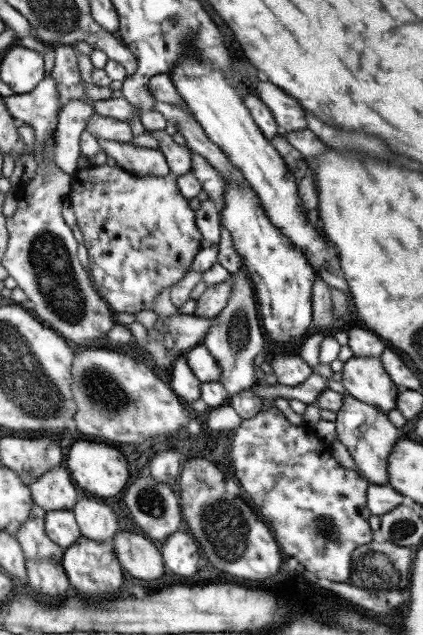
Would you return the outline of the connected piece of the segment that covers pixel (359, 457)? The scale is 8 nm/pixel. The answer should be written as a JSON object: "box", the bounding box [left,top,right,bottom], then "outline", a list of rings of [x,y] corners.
{"box":[335,391,402,484],"outline":[[[346,391],[341,394],[341,404],[335,414],[336,438],[351,455],[358,469],[358,475],[370,484],[386,484],[387,459],[394,442],[402,436],[400,430],[390,423],[384,412],[379,412],[375,407],[354,399]]]}

